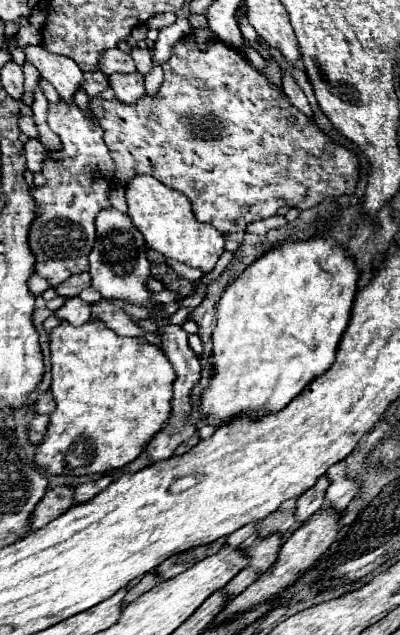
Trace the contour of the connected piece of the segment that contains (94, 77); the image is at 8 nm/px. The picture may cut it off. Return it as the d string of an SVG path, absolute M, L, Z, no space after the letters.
M99 70L84 72L84 81L81 86L90 98L100 96L108 87L107 78Z

